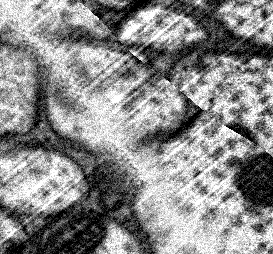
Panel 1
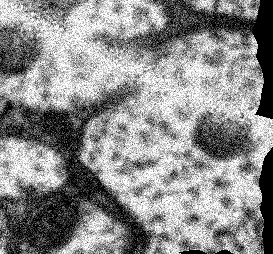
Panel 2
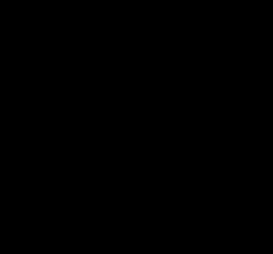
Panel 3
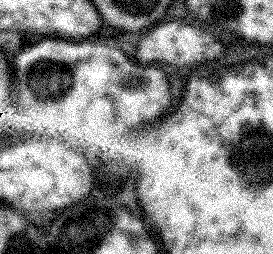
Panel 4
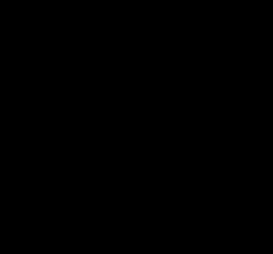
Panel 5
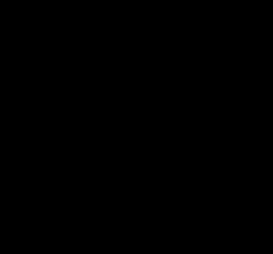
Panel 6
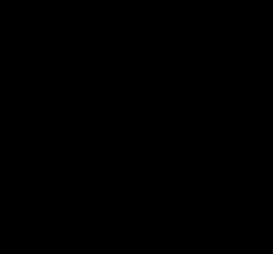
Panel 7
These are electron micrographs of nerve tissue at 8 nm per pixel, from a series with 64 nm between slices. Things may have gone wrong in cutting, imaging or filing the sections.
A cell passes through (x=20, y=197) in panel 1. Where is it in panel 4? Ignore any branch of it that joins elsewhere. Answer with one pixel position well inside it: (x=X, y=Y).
(x=36, y=175)

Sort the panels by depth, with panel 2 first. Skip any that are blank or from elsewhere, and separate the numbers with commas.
2, 1, 4

